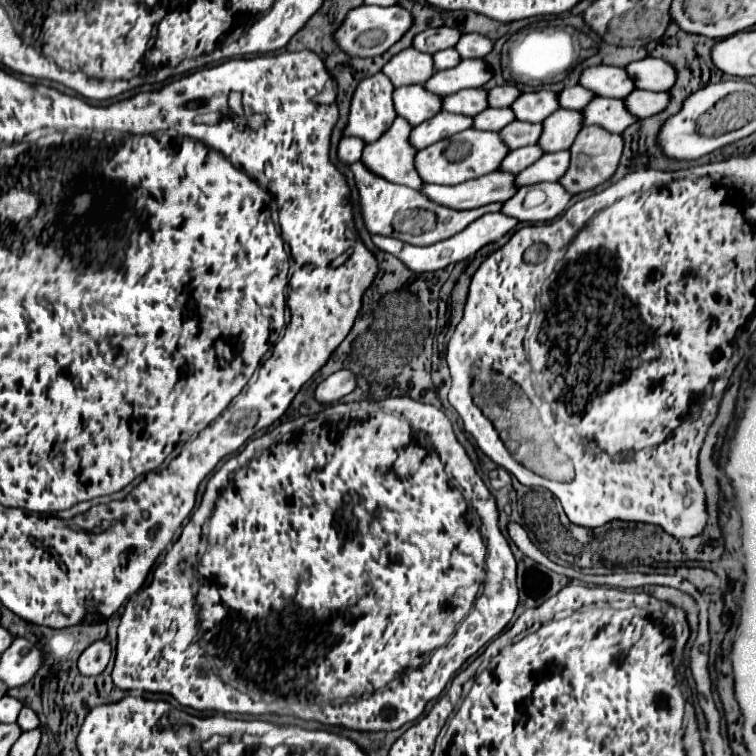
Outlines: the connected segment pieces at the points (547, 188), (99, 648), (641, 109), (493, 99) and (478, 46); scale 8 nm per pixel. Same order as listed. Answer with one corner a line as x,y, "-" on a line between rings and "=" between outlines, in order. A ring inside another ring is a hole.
538,183
538,185
528,185
528,187
522,187
516,197
512,197
512,201
506,201
504,203
504,209
502,213
508,213
510,217
516,217
518,221
528,221
528,223
540,223
540,221
550,221
558,215
562,215
568,207
570,207
570,199
572,199
572,193
568,193
564,189
562,183
-
532,189
542,189
546,193
546,201
538,207
532,207
532,209
524,209
522,203
524,203
524,197
528,191
=
98,640
79,656
77,666
84,675
100,675
111,657
111,645
108,641
=
636,89
636,93
630,93
624,99
624,103
628,105
628,109
632,109
632,113
644,119
656,113
662,113
670,105
670,93
654,93
654,91
=
502,85
502,87
494,87
488,93
488,103
490,107
510,107
512,101
516,101
520,97
520,89
516,85
=
464,33
464,37
460,37
456,49
458,49
458,53
462,55
462,59
486,57
486,55
494,49
494,41
492,41
488,35

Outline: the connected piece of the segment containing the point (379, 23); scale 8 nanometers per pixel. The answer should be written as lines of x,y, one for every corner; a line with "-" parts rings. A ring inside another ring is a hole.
362,5
352,9
346,15
346,21
336,33
338,45
348,53
348,55
358,55
358,57
374,57
382,55
388,51
396,41
402,39
402,35
414,25
414,17
408,9
404,7
376,7
376,5

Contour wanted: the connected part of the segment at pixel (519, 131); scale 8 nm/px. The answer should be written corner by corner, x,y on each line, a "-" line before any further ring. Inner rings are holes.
512,121
510,125
506,125
500,135
504,137
504,141
508,141
510,149
518,149
524,145
534,145
538,143
540,135
542,135
542,125
540,123
524,123
524,121

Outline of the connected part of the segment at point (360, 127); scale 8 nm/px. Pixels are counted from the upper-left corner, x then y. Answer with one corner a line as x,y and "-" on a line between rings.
384,73
364,79
352,99
350,121
344,129
344,135
364,137
364,141
378,141
396,119
396,109
392,103
394,85

